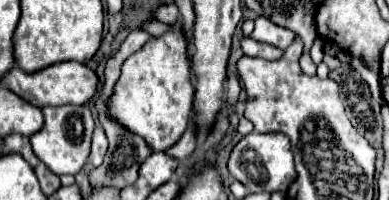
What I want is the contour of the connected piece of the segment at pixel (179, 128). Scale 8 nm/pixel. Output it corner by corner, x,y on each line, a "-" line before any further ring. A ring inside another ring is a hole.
173,23
171,27
165,35
151,37
149,45
143,45
123,63
123,73
109,99
109,115
143,137
153,151
169,149
183,135
193,109
189,43
181,25

